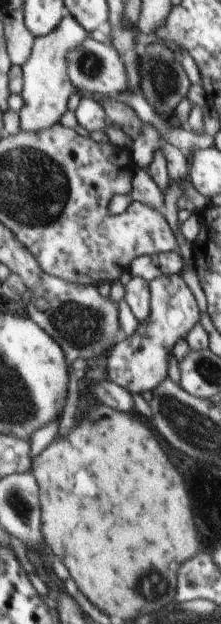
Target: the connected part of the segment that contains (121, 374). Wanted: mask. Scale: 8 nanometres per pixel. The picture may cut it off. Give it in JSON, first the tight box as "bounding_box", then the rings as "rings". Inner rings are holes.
{"bounding_box":[107,275,201,394],"rings":[[[162,275],[149,281],[151,292],[151,314],[143,326],[137,326],[136,331],[125,340],[115,344],[107,358],[107,376],[110,381],[129,390],[131,393],[141,394],[144,391],[153,391],[168,374],[168,359],[173,354],[172,349],[177,341],[185,339],[194,325],[201,320],[201,312],[195,296],[188,288],[183,277],[178,275]]]}

